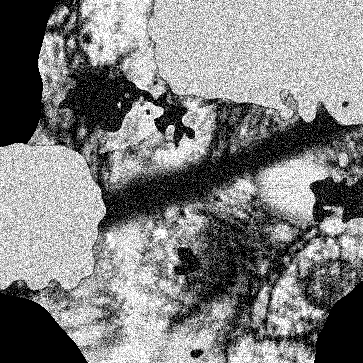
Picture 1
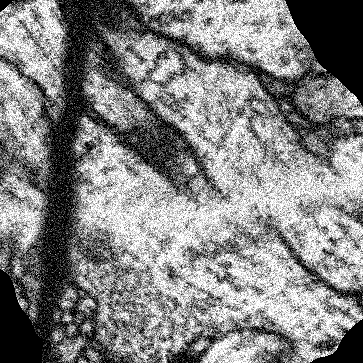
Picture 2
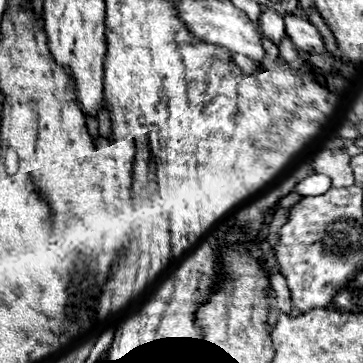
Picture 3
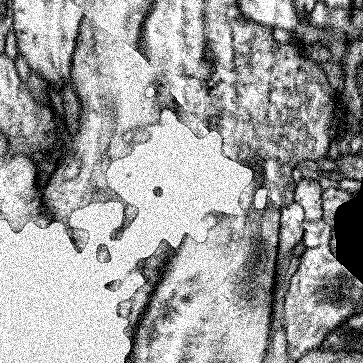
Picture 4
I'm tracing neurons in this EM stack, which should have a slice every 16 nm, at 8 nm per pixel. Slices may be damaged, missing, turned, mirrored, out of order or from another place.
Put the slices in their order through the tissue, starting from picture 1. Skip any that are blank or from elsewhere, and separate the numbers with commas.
1, 2, 3, 4

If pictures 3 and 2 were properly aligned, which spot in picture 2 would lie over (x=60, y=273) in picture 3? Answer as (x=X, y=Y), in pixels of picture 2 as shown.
(x=143, y=8)

